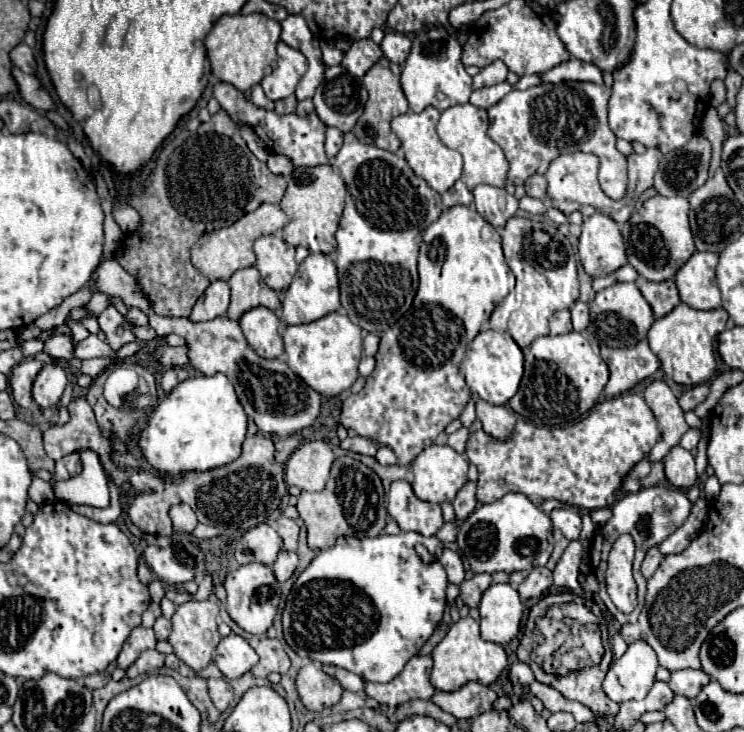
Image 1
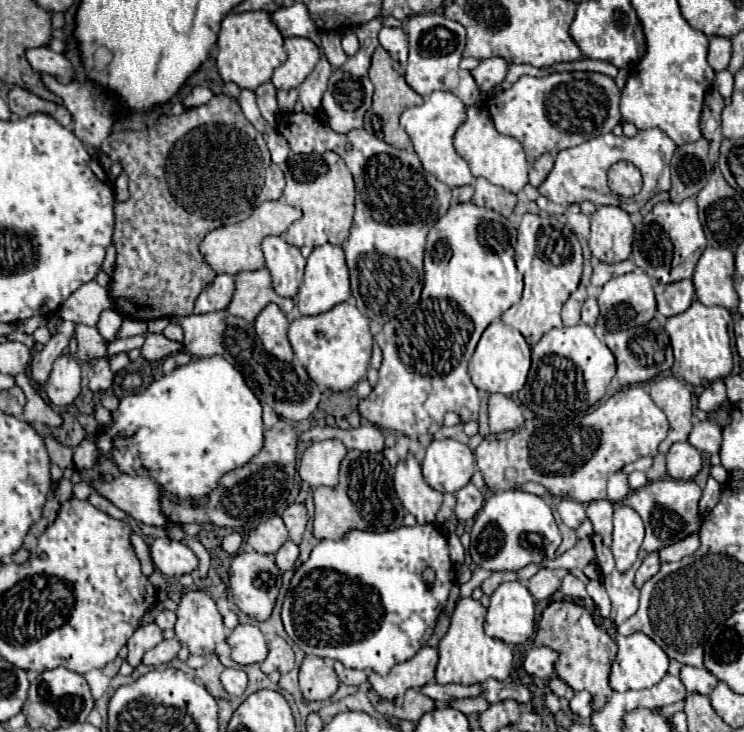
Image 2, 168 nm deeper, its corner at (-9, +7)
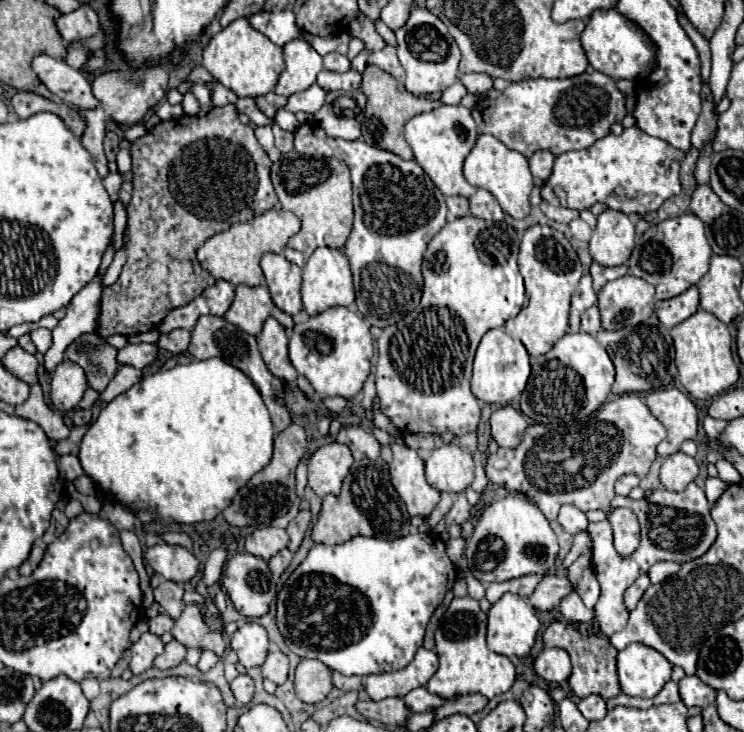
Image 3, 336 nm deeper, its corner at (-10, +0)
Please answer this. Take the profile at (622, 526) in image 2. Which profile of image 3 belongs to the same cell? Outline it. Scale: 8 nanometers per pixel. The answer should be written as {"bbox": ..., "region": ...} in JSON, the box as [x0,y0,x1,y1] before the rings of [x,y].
{"bbox":[486,394,666,556],"region":[[[622,394],[608,400],[582,424],[566,428],[528,426],[516,448],[498,448],[496,454],[486,458],[486,476],[496,486],[504,484],[512,492],[530,496],[548,520],[556,520],[562,504],[572,504],[582,512],[604,510],[612,524],[616,552],[630,556],[640,544],[640,526],[632,510],[610,508],[614,482],[630,472],[646,476],[656,458],[656,446],[664,438],[666,428],[650,412],[644,398]]]}

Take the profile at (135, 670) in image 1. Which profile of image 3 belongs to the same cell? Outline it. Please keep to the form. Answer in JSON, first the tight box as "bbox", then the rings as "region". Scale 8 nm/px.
{"bbox":[154,640,186,670],"region":[[[172,640],[170,644],[164,646],[164,652],[154,660],[154,668],[158,668],[158,670],[174,668],[184,660],[184,656],[186,656],[186,648],[180,642]]]}

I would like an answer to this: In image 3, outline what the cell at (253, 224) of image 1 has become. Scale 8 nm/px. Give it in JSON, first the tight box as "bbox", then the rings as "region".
{"bbox":[198,208,300,286],"region":[[[272,208],[248,222],[234,224],[230,230],[220,232],[212,238],[208,238],[198,248],[198,262],[202,268],[206,268],[216,280],[226,280],[234,286],[246,284],[246,286],[258,286],[264,284],[264,272],[260,268],[260,258],[266,252],[284,252],[288,240],[300,230],[300,218],[292,212]]]}

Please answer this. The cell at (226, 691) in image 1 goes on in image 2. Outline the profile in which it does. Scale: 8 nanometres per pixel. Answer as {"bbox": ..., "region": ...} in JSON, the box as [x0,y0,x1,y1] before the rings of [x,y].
{"bbox":[221,669,247,697],"region":[[[225,669],[221,675],[221,683],[229,695],[239,697],[247,689],[247,673],[243,669]]]}

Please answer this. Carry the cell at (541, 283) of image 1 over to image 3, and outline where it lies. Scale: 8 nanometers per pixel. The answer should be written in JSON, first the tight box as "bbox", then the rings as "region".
{"bbox":[514,224,582,356],"region":[[[536,224],[530,226],[522,236],[518,266],[526,284],[528,306],[514,318],[516,336],[522,340],[530,356],[540,356],[546,354],[552,344],[568,330],[570,298],[578,286],[578,280],[582,278],[582,264],[570,240],[562,232]]]}

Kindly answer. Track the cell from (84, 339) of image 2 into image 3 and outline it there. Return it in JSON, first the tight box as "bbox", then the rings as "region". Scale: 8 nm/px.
{"bbox":[118,344,158,368],"region":[[[126,344],[118,350],[118,364],[130,364],[134,368],[146,368],[158,356],[156,344]]]}

